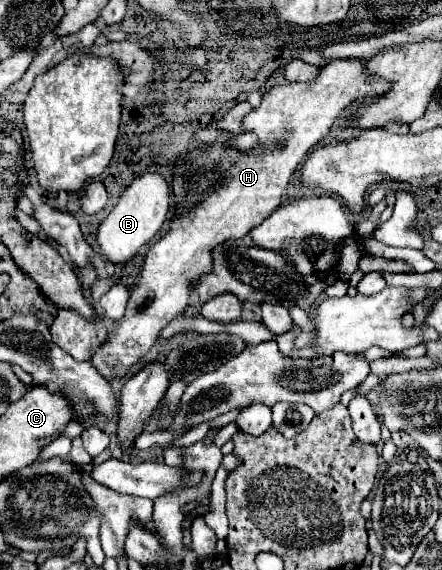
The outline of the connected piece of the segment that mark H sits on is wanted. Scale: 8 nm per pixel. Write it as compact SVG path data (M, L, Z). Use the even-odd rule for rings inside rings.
M334 59L322 67L318 77L310 83L288 83L270 89L262 105L244 117L244 131L254 131L260 139L260 147L252 149L248 155L220 143L202 145L188 155L196 169L214 169L222 173L222 179L218 189L208 193L196 207L176 215L170 223L170 231L146 253L144 267L130 291L132 295L124 317L114 323L108 339L90 353L90 363L102 377L108 381L122 379L128 369L150 351L162 327L188 305L192 293L188 289L190 283L202 273L212 271L210 251L222 241L242 239L280 205L282 191L306 153L328 135L328 129L350 103L368 95L388 93L386 89L392 87L392 81L372 77L364 69L364 63L364 59ZM278 139L284 141L284 149L276 149Z

